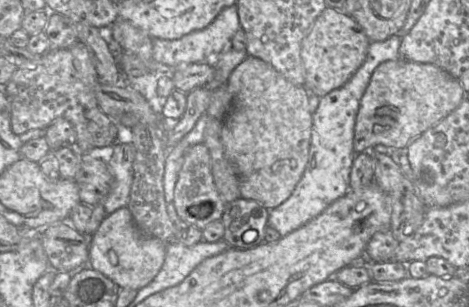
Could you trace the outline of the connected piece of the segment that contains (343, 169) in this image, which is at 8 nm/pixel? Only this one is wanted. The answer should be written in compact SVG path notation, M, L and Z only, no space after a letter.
M395 34L384 41L370 42L365 61L353 76L342 87L320 98L312 115L309 158L304 173L289 198L268 212L267 225L281 237L317 217L349 190L350 171L356 155L353 149L354 127L361 98L376 67L385 61L400 58L401 39Z

